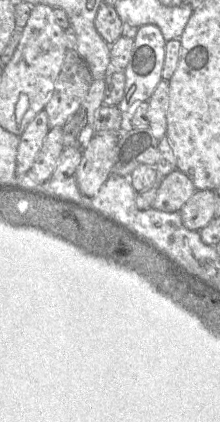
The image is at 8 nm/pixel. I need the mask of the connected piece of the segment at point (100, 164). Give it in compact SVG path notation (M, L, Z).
M118 132L95 133L83 150L81 161L75 172L80 191L94 197L112 174L117 155Z

